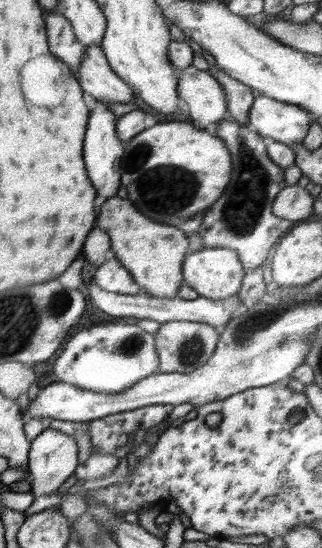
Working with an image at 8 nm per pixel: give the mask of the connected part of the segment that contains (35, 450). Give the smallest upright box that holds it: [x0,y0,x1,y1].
[28,426,79,497]

